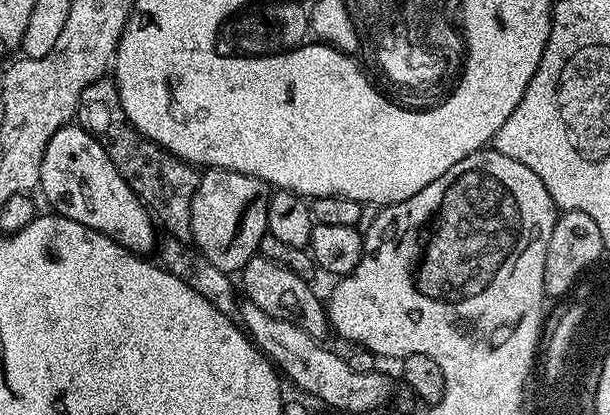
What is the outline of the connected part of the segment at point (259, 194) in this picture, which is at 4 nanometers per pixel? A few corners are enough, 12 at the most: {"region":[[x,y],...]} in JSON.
{"region":[[202,171],[192,243],[240,273],[269,231],[270,185]]}

